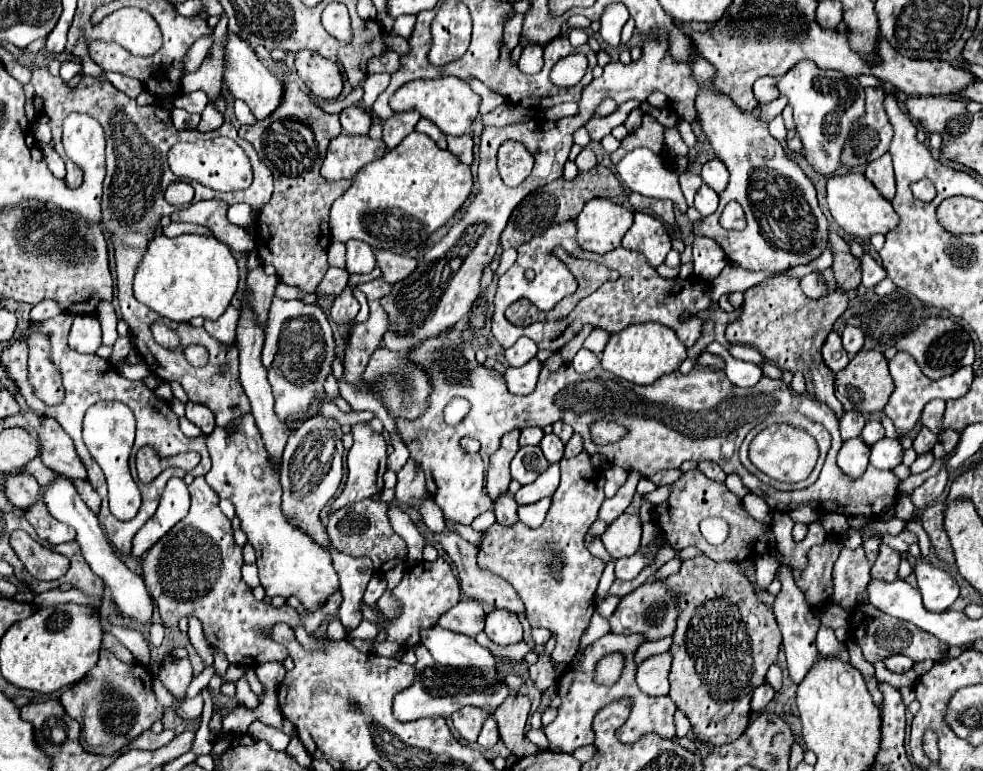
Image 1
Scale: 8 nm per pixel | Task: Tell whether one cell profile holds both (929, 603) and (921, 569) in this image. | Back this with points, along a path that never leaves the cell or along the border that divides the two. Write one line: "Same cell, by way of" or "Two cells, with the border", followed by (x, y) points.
Same cell, by way of (933, 578)

